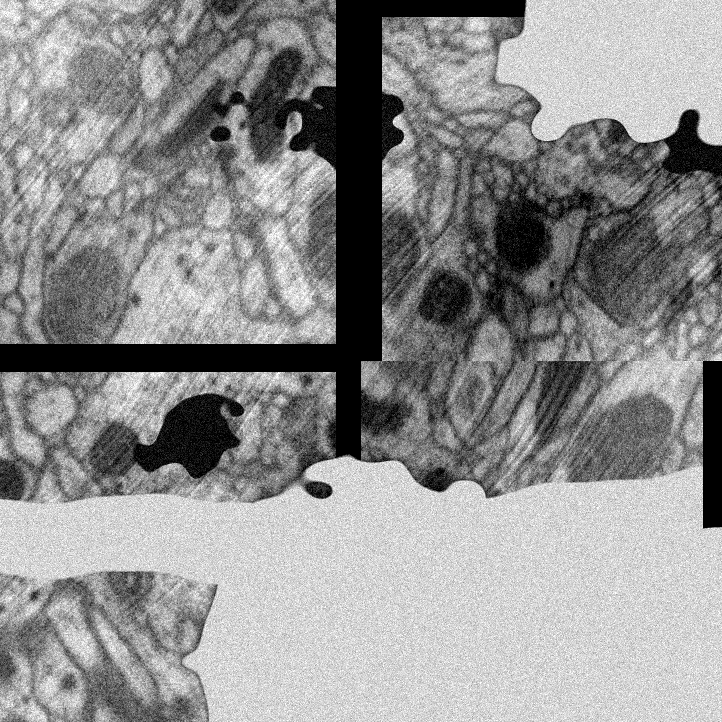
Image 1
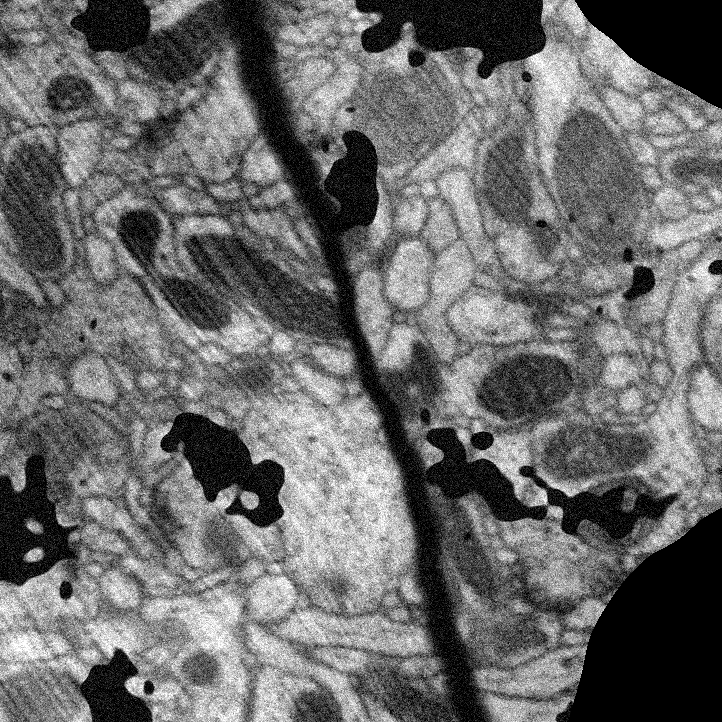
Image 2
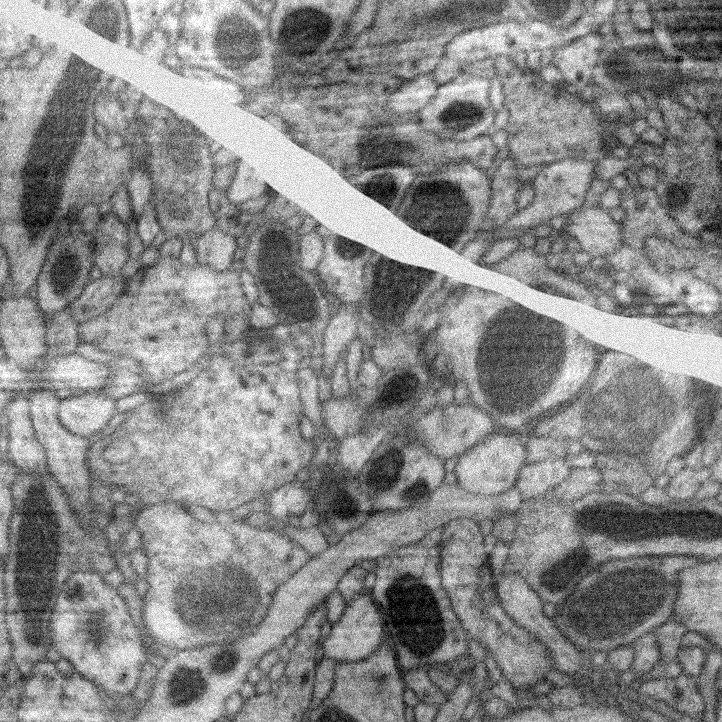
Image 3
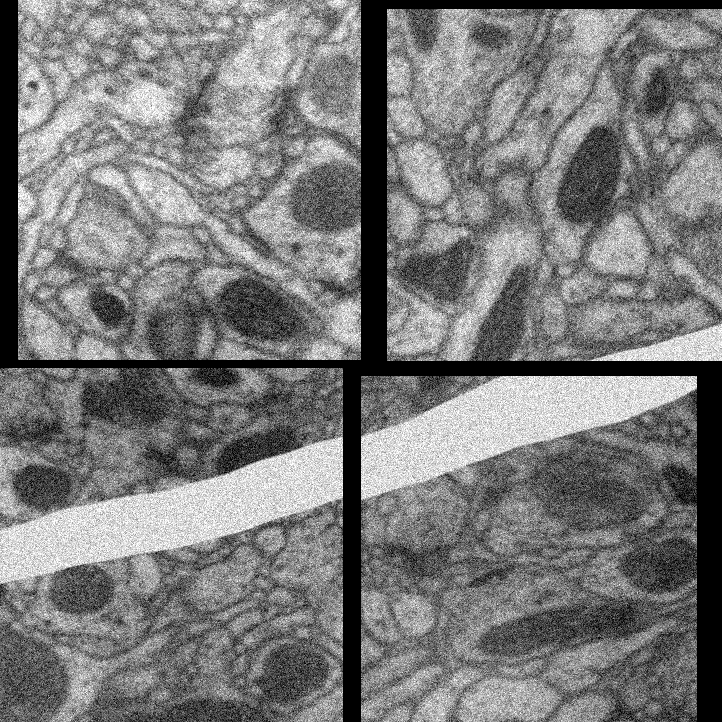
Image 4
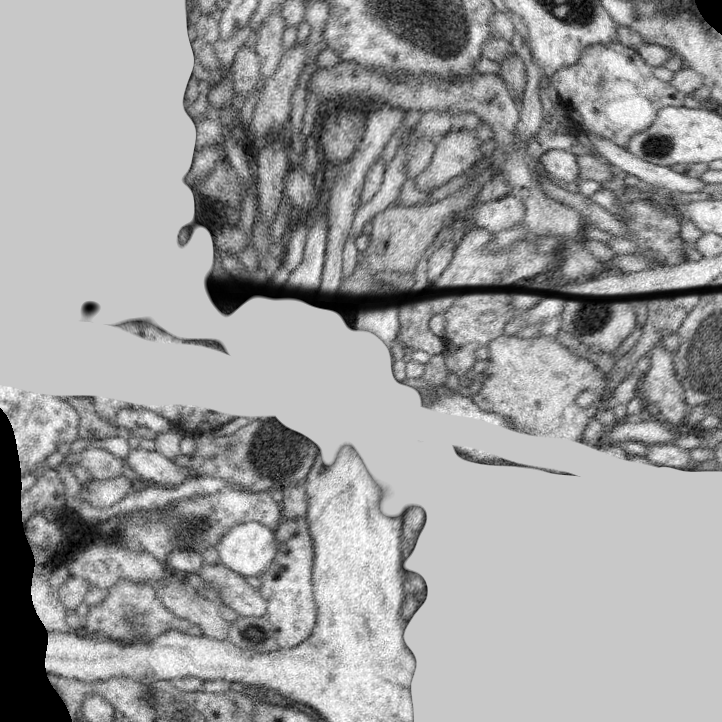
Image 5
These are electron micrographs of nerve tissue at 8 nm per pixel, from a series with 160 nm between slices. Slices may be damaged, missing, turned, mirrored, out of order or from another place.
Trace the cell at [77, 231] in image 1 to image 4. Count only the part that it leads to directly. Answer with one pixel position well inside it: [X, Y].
[314, 558]

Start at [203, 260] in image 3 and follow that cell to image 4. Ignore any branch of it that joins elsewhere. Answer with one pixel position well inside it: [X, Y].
[271, 537]

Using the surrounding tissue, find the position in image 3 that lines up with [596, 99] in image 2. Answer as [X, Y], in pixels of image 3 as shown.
[694, 590]

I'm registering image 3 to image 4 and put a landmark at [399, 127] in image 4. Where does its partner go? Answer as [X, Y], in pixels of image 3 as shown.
[550, 461]

